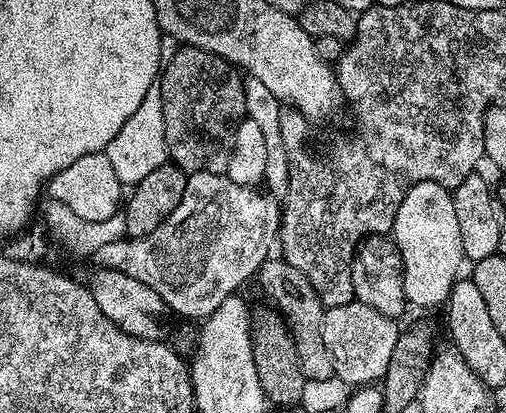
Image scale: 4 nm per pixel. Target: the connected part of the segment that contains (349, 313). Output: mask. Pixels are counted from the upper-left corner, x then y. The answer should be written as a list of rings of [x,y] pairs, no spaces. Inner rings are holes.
[[[357,300],[325,310],[322,324],[324,344],[334,361],[334,373],[351,387],[361,388],[385,379],[388,360],[392,360],[392,348],[396,348],[400,330],[395,319],[368,308]],[[378,378],[378,379],[377,379]]]

